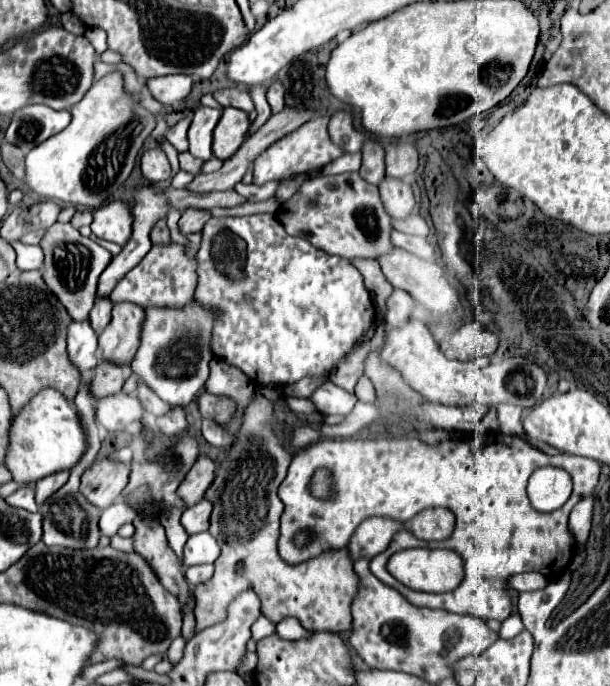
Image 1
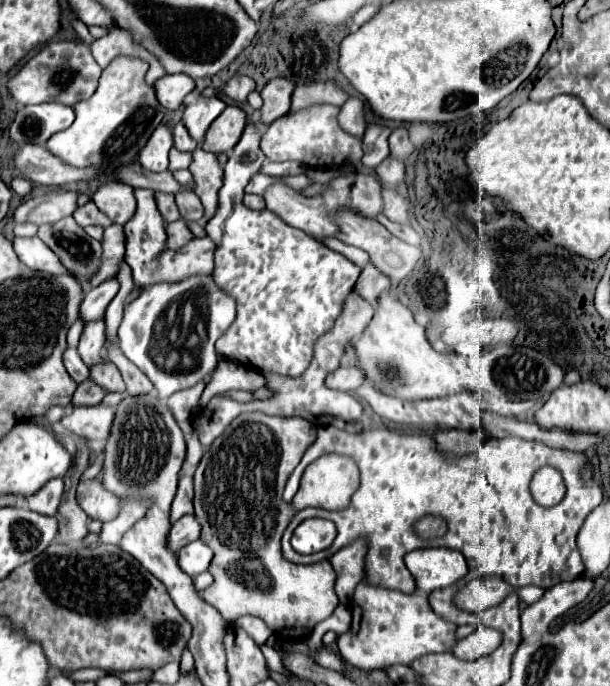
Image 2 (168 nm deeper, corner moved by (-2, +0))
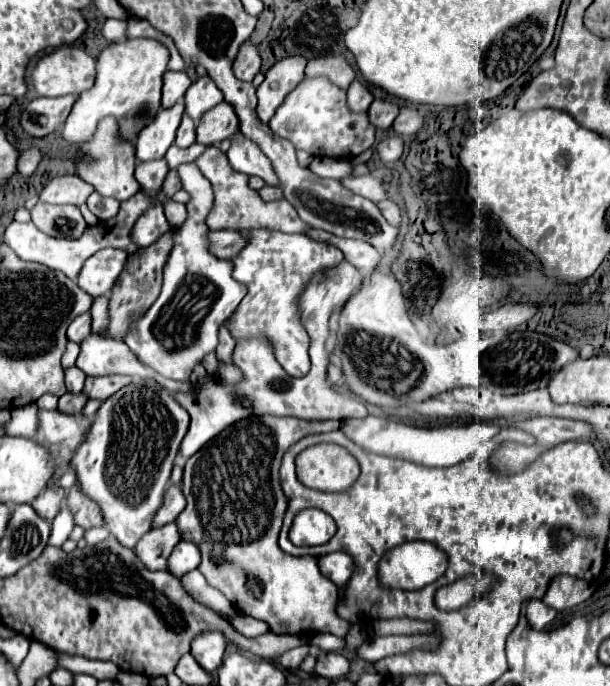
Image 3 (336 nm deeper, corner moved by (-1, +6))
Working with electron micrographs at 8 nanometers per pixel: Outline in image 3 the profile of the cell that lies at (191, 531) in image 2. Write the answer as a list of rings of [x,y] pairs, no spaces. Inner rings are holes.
[[[176,523],[164,525],[160,529],[152,529],[148,531],[136,545],[134,545],[134,553],[136,557],[142,561],[142,565],[146,569],[158,571],[158,569],[166,569],[166,561],[168,555],[172,553],[174,545],[180,541],[180,533]]]

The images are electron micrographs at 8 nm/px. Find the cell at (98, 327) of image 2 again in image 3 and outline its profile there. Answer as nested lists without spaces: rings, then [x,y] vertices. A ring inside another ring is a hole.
[[[90,335],[80,345],[80,355],[76,367],[90,377],[102,375],[132,375],[136,379],[156,379],[156,371],[148,369],[122,341],[102,339],[100,335]]]

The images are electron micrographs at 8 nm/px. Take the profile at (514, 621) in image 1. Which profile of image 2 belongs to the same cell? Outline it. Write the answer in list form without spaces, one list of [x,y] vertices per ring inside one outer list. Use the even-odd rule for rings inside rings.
[[[481,627],[473,635],[469,635],[465,639],[459,639],[453,653],[459,659],[471,661],[471,659],[477,659],[477,657],[483,657],[483,655],[491,653],[495,647],[499,647],[499,643],[501,643],[501,631]]]

